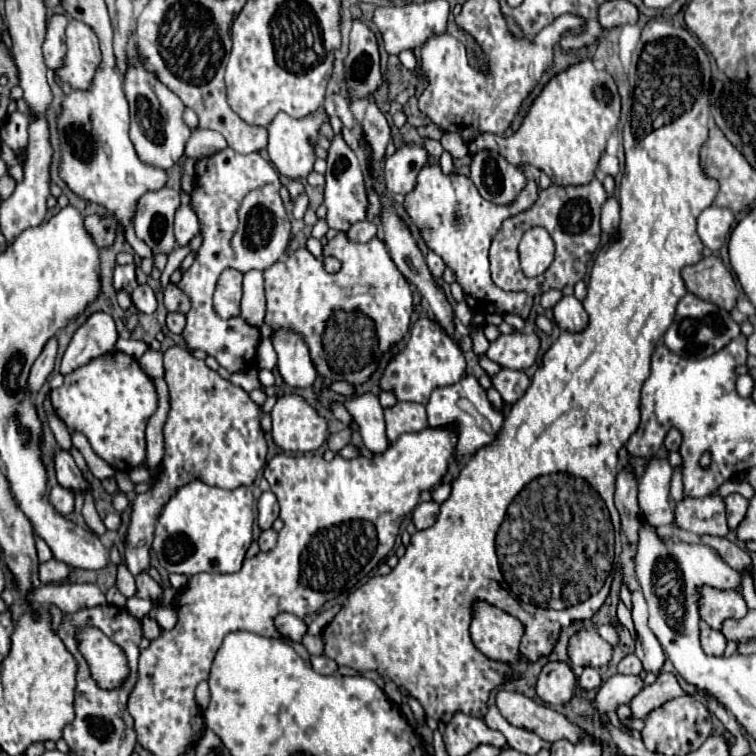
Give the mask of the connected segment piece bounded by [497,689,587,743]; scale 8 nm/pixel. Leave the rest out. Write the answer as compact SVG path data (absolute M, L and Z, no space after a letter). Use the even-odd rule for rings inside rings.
M501 689L497 693L497 707L511 725L533 731L549 743L555 743L559 739L579 743L579 739L587 735L583 727L571 723L565 715L515 691Z

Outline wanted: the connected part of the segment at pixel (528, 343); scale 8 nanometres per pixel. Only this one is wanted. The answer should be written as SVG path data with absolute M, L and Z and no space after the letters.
M513 331L511 335L499 335L491 345L489 345L489 349L487 349L487 357L491 359L491 361L495 361L495 363L499 363L501 367L507 367L507 369L527 369L527 367L531 367L533 363L535 363L535 357L537 357L537 353L539 353L539 345L541 345L541 341L539 341L539 337L537 337L537 333L533 333L533 331Z

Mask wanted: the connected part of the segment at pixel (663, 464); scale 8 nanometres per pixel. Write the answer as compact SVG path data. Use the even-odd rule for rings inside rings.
M653 457L639 479L639 507L645 515L645 521L653 527L675 523L673 503L669 499L671 473L673 467L667 459Z

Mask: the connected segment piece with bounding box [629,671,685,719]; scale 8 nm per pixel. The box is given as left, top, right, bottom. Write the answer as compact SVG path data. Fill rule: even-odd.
M661 671L659 679L653 685L645 687L643 691L639 691L631 699L629 707L631 707L633 719L645 719L653 709L661 707L663 703L667 703L667 701L671 701L673 697L679 697L679 695L685 695L685 693L679 687L675 675Z

